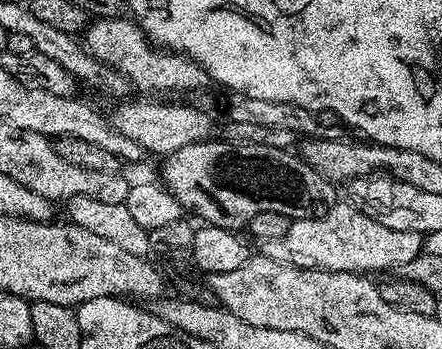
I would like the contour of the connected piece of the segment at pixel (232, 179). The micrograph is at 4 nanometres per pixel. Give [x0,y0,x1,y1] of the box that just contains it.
[160,138,339,230]

